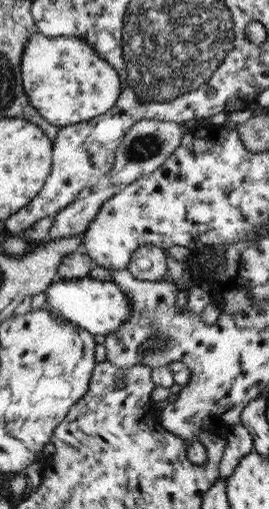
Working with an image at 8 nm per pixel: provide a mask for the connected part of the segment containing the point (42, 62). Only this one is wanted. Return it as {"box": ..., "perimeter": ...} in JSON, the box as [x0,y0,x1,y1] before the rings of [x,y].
{"box":[21,29,121,128],"perimeter":[[[34,29],[24,51],[21,72],[25,74],[25,90],[49,124],[56,128],[79,124],[115,108],[121,93],[120,74],[88,42],[77,37],[49,37]]]}

